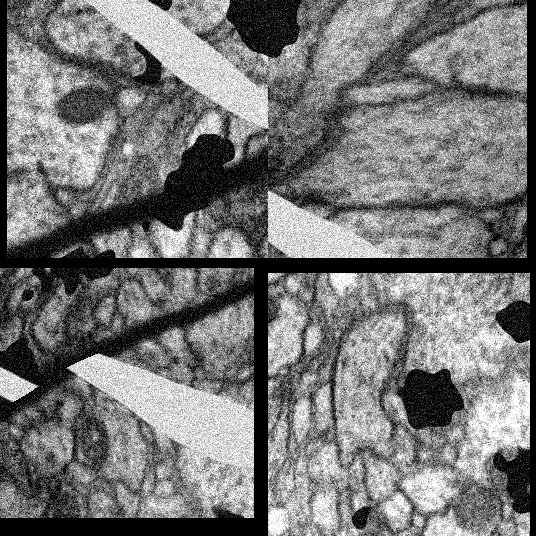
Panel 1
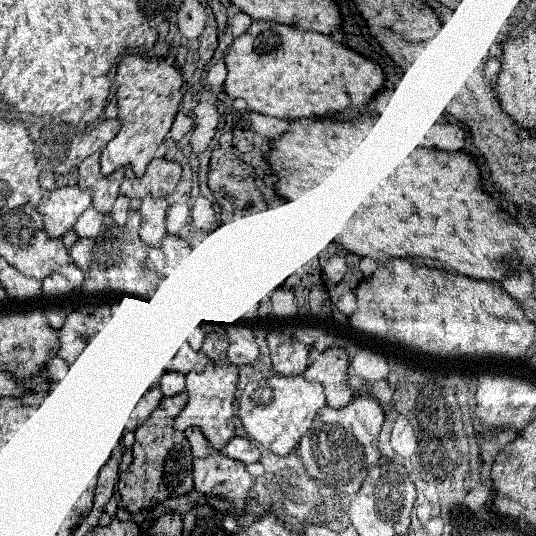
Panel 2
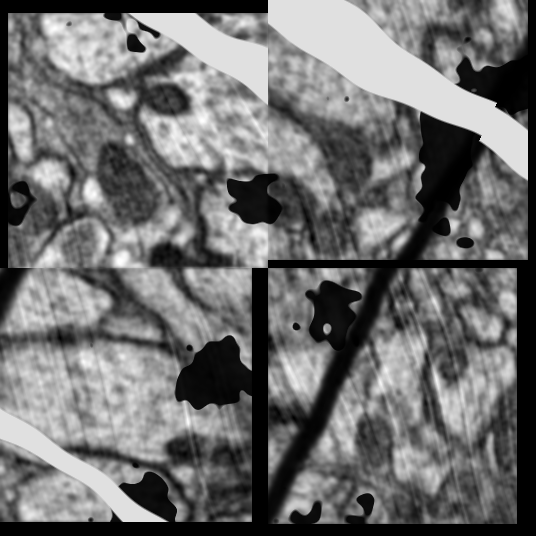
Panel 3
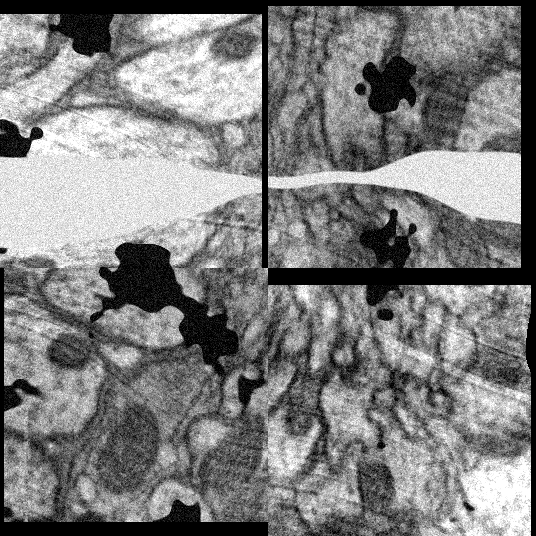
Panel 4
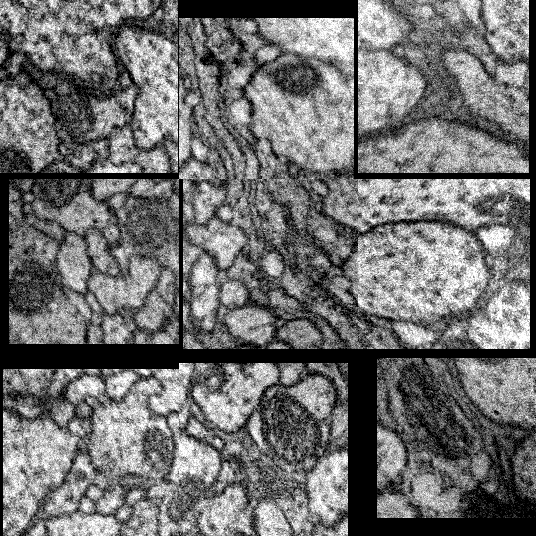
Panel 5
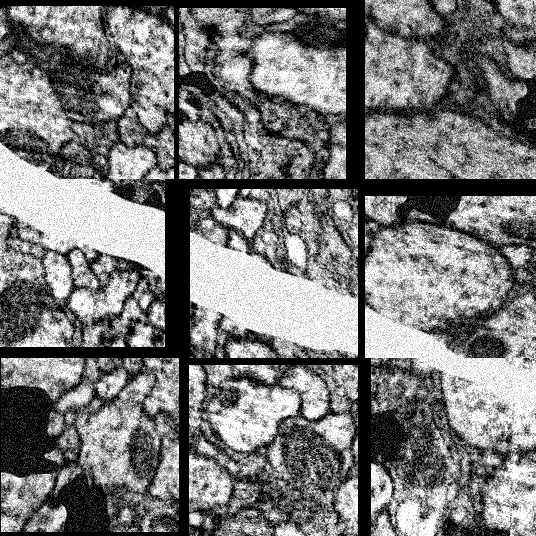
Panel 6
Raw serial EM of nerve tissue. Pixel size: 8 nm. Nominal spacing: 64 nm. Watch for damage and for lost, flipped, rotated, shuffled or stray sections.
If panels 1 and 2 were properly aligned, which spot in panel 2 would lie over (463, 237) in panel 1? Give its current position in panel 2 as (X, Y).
(384, 295)

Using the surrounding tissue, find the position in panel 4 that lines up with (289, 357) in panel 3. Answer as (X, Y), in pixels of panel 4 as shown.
(495, 389)

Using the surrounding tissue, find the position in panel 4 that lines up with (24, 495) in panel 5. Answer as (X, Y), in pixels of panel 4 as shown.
(514, 523)

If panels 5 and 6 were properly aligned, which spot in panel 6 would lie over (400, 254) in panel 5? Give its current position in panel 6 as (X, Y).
(422, 257)

